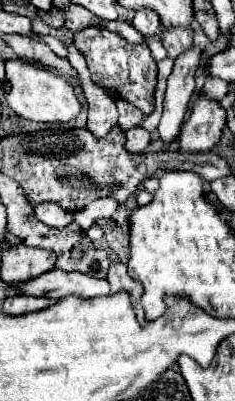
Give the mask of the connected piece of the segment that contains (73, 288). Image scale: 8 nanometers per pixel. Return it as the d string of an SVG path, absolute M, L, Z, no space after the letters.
M55 268L51 272L45 272L43 276L37 276L29 282L19 284L17 290L21 290L23 294L43 296L49 300L59 300L67 294L93 298L93 296L109 294L109 284L107 284L107 280L99 280L99 278L93 278L87 274L61 272Z

